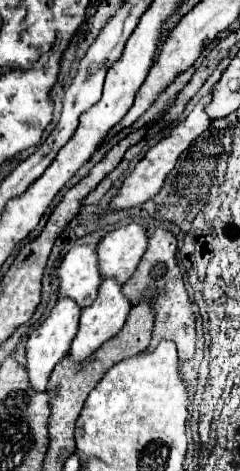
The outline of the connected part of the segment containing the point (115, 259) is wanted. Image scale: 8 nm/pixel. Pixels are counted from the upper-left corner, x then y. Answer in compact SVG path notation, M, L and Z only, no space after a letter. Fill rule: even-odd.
M128 224L106 234L98 244L98 268L104 278L124 284L136 270L146 252L146 230L140 224Z

